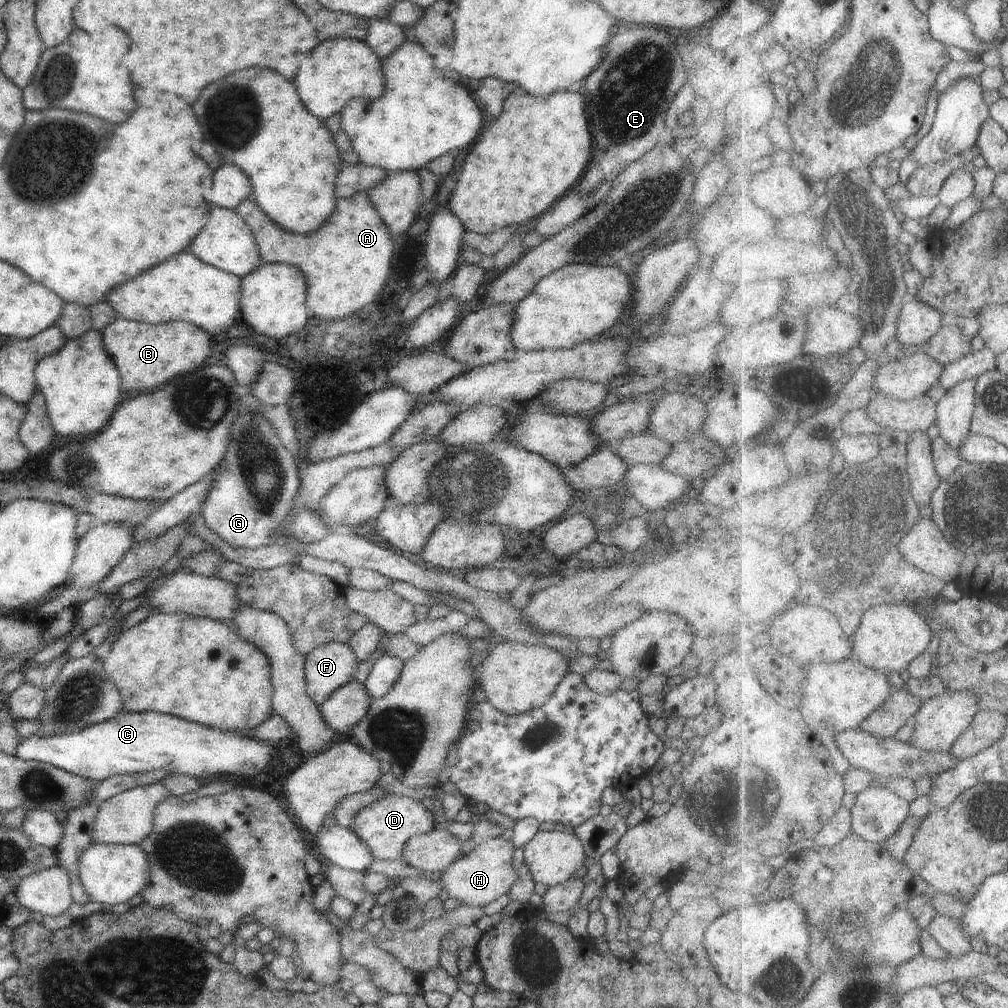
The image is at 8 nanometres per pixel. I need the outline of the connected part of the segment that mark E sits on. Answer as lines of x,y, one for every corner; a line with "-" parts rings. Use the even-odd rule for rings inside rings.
630,28
630,30
614,34
607,42
602,62
583,80
585,110
593,146
587,169
571,188
581,193
594,192
604,180
614,181
631,162
642,158
661,142
662,138
668,134
665,128
665,116
669,104
687,82
684,61
676,50
676,40
674,36
666,32
666,29

